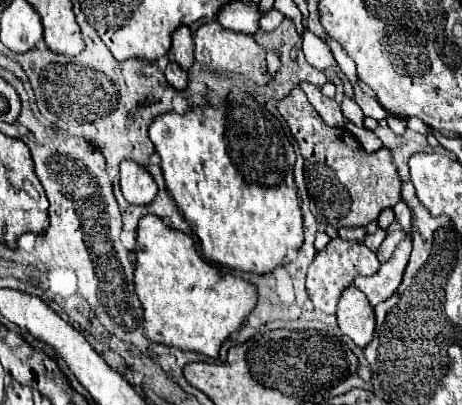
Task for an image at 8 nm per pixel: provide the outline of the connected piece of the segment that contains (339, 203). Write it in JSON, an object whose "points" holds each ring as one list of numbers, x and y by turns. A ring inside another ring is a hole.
{"points":[[300,86,282,98,276,108,288,122,300,154,304,156,304,178,310,196,310,210,320,224,334,228,368,226,384,208,392,208,400,200,402,180,392,164,388,148,366,152,352,132,346,128,332,128,322,122]]}

